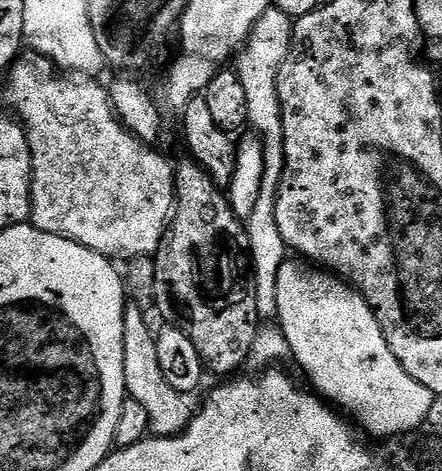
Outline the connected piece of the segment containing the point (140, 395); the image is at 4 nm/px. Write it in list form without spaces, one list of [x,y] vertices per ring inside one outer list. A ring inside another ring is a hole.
[[[129,308],[125,311],[124,320],[124,372],[125,388],[128,397],[132,401],[143,404],[147,408],[149,428],[154,435],[171,438],[185,433],[185,429],[192,424],[195,417],[193,410],[193,394],[184,394],[171,384],[163,376],[163,368],[159,368],[159,356],[157,355],[157,334],[149,327],[145,319],[146,311],[141,308]]]

